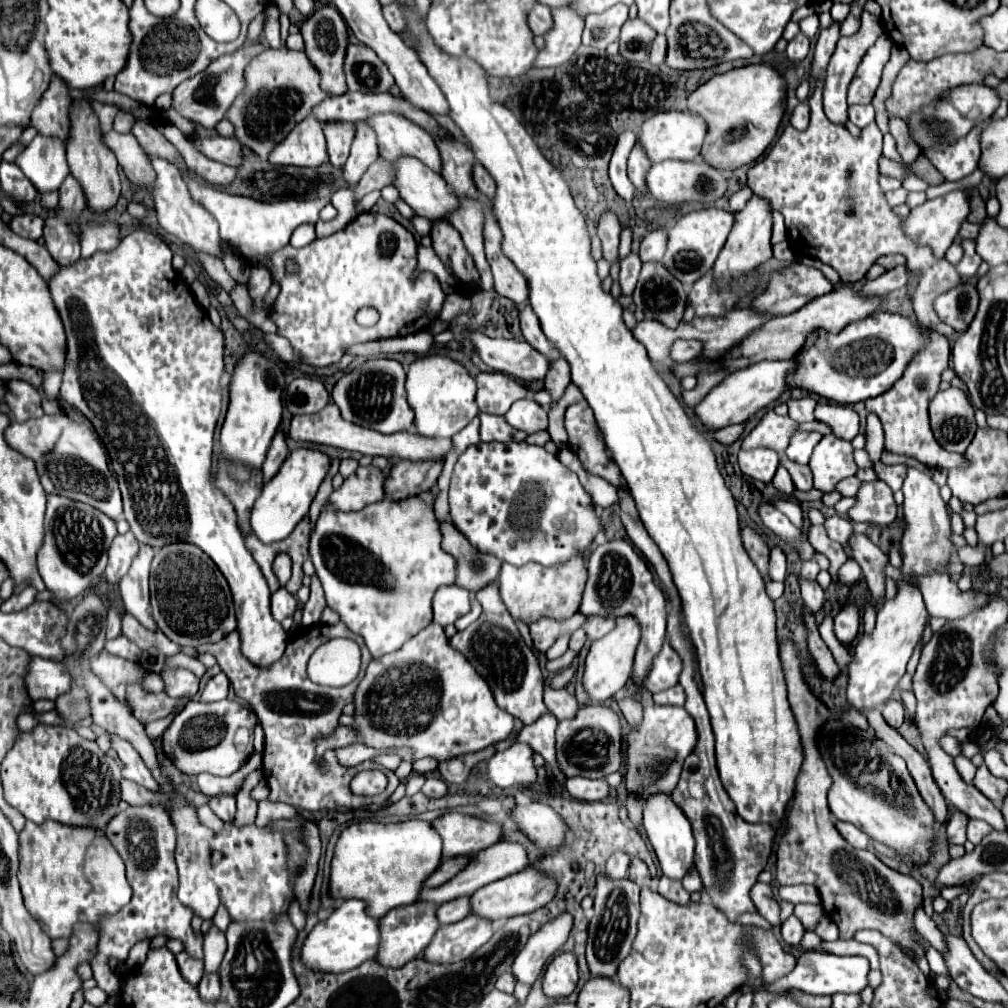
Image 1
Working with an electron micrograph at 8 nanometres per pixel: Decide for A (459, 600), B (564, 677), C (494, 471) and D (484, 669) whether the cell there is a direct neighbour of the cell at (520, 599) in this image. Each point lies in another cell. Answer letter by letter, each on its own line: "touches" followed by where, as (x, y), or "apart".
A: apart
B: apart
C: touches (538, 563)
D: touches (503, 602)

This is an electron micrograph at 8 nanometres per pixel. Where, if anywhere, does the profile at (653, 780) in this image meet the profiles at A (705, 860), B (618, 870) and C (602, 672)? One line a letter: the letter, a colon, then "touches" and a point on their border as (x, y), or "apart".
A: touches (691, 751)
B: apart
C: apart

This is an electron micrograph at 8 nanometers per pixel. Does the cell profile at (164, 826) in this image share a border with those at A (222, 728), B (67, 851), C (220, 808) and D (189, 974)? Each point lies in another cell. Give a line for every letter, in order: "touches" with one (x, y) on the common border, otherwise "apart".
A: apart
B: touches (126, 879)
C: apart
D: touches (192, 956)

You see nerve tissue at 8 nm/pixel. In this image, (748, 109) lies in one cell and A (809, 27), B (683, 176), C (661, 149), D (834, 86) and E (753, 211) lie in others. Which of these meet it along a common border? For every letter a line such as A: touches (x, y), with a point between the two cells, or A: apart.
A: apart
B: touches (713, 166)
C: touches (706, 128)
D: apart
E: apart

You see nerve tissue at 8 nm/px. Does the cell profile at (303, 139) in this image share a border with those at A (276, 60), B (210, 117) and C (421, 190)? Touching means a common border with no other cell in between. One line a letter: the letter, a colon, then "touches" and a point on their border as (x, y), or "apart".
A: touches (286, 136)
B: apart
C: apart

